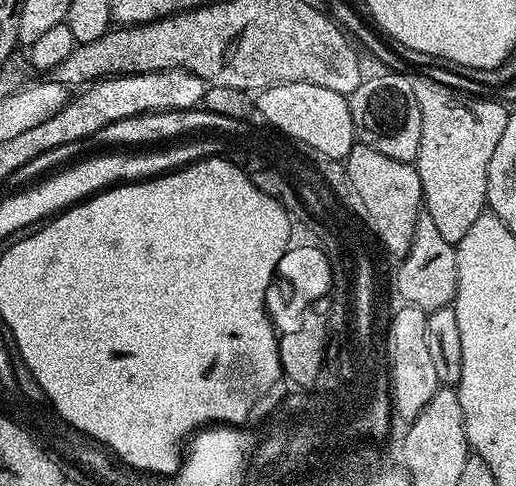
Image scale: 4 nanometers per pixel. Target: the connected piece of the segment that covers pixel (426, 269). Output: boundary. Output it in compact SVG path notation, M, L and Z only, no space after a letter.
M425 212L418 215L416 232L412 236L412 248L405 258L397 263L398 275L394 286L403 303L427 312L451 305L458 295L458 252L455 243L444 240L432 216Z

